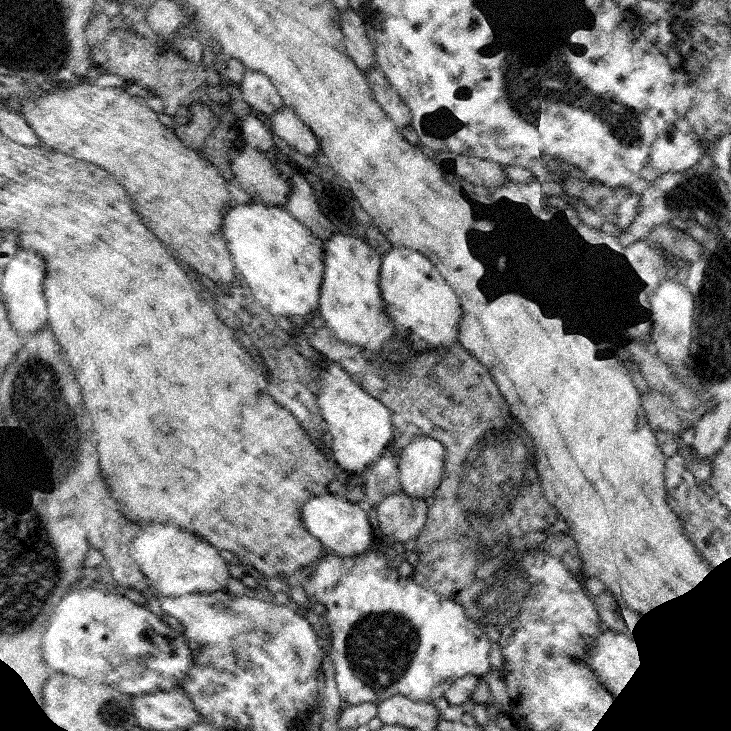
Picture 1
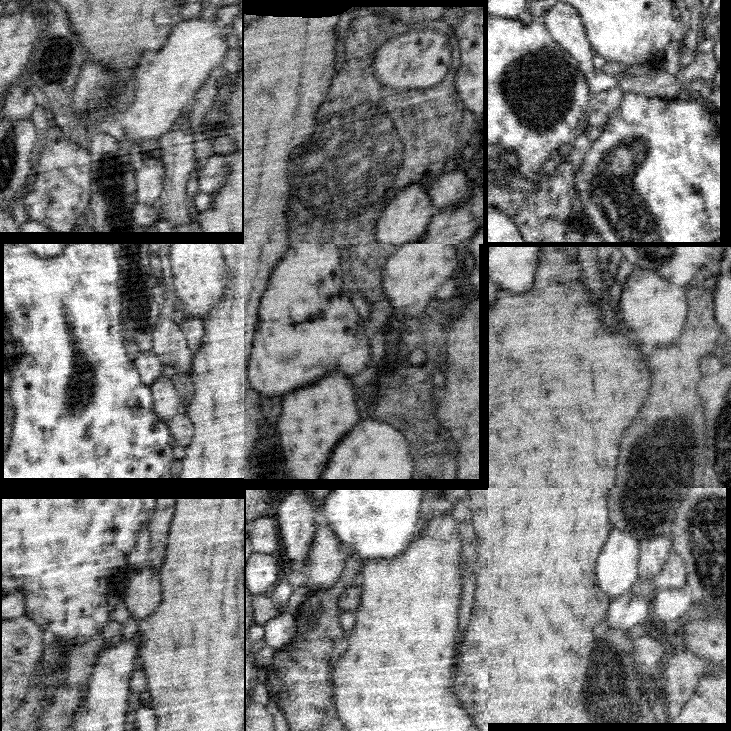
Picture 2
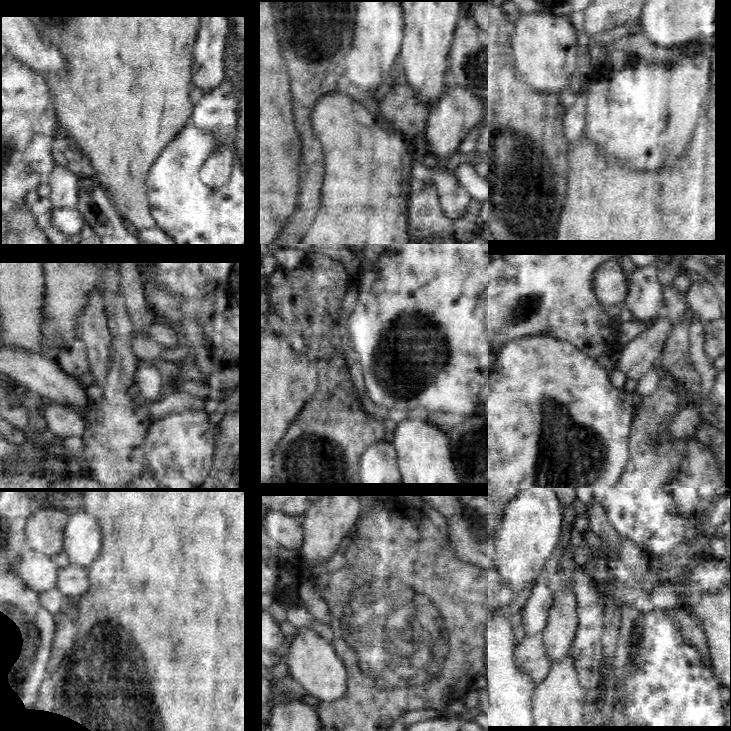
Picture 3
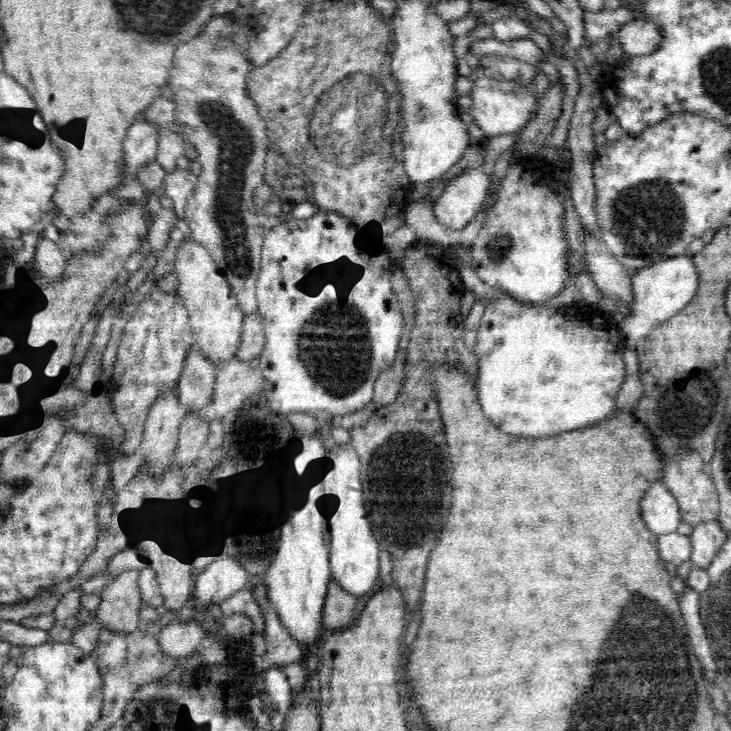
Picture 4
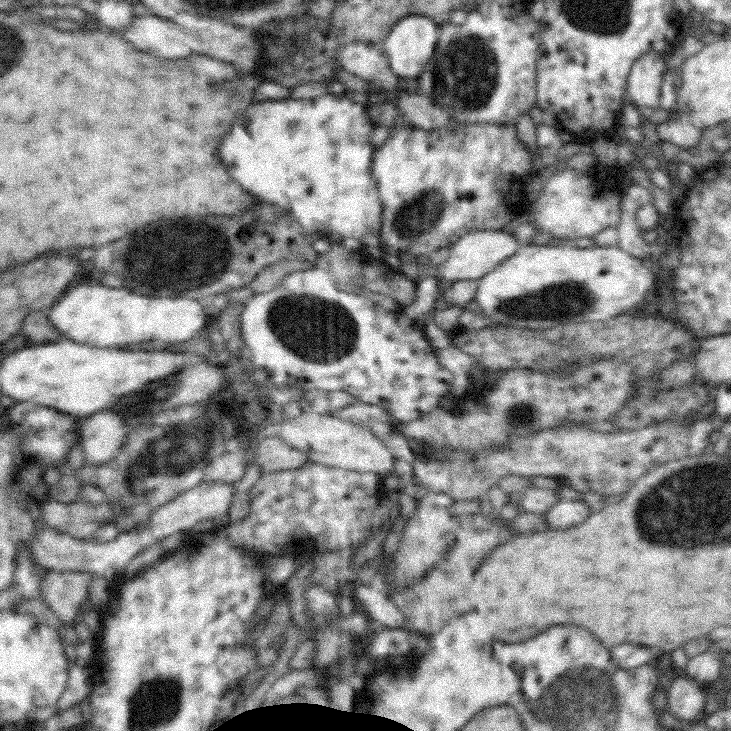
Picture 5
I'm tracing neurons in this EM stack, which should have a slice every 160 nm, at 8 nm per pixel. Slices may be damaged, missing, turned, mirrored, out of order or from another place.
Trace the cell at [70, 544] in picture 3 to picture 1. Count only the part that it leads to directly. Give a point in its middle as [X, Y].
[21, 292]

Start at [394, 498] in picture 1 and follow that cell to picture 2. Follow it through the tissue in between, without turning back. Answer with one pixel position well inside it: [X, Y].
[451, 187]

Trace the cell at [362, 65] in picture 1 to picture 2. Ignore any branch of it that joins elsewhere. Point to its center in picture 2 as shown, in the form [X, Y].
[143, 594]

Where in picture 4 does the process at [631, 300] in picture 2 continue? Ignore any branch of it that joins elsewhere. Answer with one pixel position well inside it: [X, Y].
[662, 290]

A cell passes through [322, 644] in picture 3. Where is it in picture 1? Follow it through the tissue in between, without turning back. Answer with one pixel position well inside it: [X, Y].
[420, 464]

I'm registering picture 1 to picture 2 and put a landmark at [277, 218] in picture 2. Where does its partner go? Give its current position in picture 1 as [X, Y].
[518, 391]

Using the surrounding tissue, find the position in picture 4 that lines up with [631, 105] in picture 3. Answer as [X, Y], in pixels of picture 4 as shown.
[557, 356]

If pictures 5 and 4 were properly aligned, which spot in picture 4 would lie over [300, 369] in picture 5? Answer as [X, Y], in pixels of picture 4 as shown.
[295, 360]

